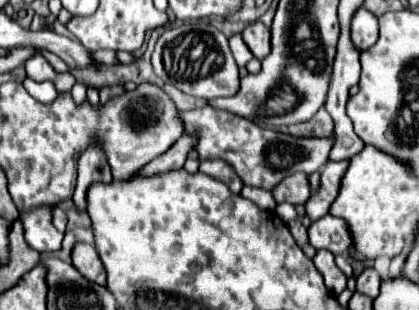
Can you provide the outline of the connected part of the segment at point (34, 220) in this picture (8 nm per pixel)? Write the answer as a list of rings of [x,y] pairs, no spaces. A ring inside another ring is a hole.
[[[38,206],[30,212],[20,214],[20,222],[24,228],[24,238],[30,248],[38,252],[54,252],[60,250],[62,232],[58,232],[52,224],[52,206]]]

